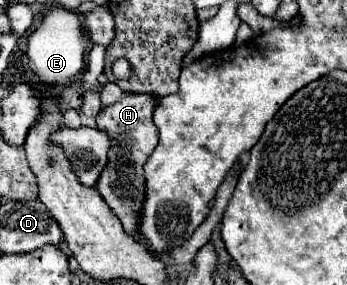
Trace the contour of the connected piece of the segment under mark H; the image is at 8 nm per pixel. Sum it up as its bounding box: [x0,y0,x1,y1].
[96,82,158,242]

